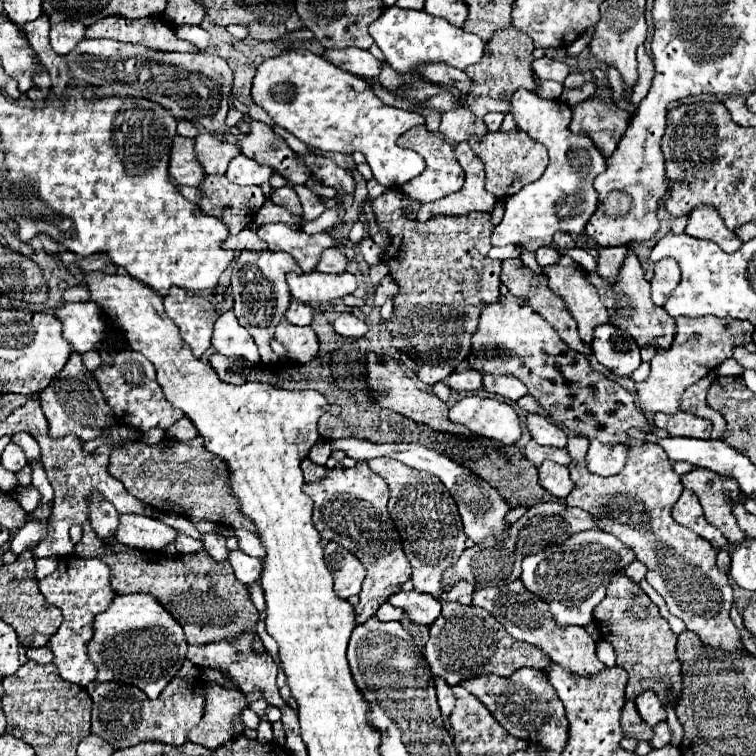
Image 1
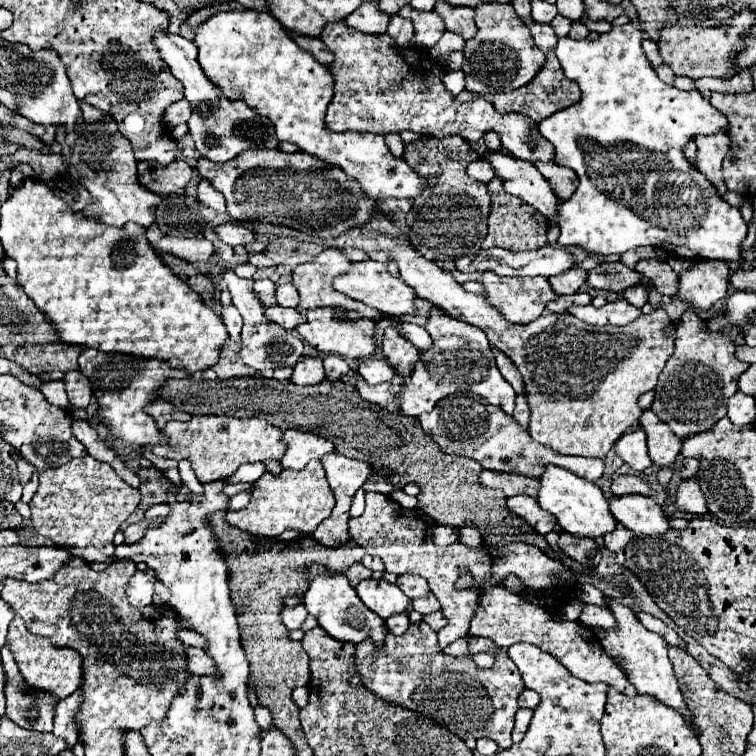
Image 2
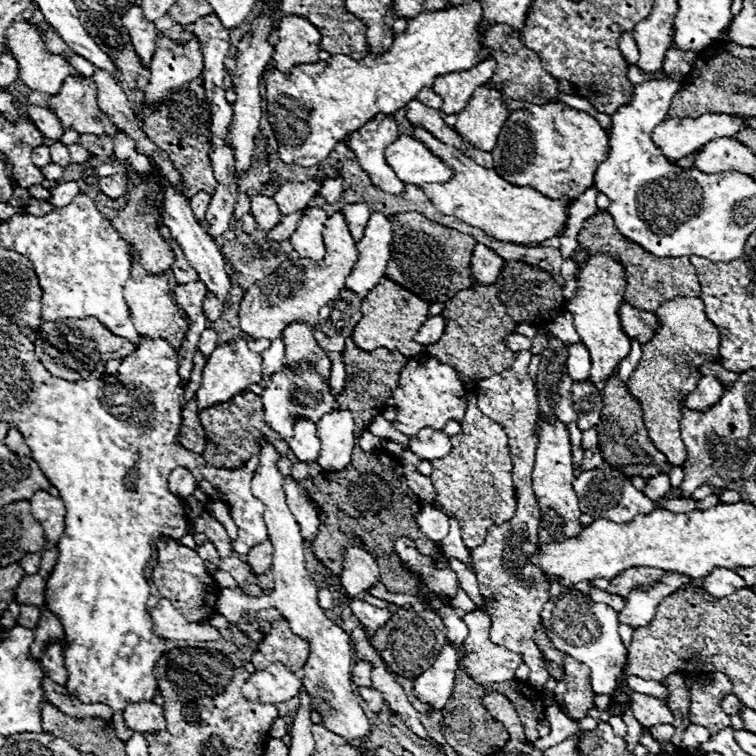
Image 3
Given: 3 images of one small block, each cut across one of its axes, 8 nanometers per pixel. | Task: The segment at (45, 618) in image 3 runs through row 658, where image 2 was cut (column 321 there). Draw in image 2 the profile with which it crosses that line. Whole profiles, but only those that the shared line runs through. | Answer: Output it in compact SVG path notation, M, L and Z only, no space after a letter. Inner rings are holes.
M344 22L328 24L320 36L328 50L336 56L330 66L336 90L328 106L326 126L336 132L360 130L374 134L412 130L422 136L462 136L468 142L478 142L488 130L498 132L502 146L518 160L552 162L554 146L540 136L530 118L510 112L498 114L492 102L476 98L458 104L450 92L444 90L440 74L444 66L432 62L422 48L400 48L388 34L370 36L348 28Z

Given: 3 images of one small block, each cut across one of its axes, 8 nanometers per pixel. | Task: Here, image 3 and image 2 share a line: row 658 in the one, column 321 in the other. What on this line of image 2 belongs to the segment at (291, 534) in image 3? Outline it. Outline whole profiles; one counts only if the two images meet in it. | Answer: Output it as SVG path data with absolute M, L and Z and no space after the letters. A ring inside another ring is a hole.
M316 308L303 311L306 322L296 328L296 332L306 340L312 348L324 354L338 354L350 360L364 360L376 352L376 328L374 320L362 318L358 312L350 312L344 308ZM336 318L336 320L334 320ZM362 318L362 320L360 320ZM356 320L356 322L352 322Z

